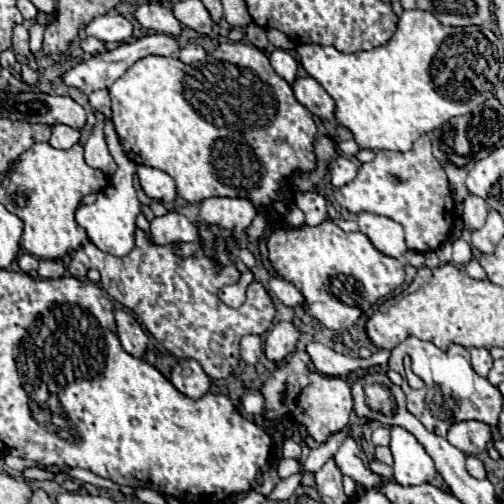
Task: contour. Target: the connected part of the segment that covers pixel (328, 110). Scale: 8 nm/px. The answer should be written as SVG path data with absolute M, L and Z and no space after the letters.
M314 78L296 80L294 92L298 102L304 104L312 114L334 122L334 100Z

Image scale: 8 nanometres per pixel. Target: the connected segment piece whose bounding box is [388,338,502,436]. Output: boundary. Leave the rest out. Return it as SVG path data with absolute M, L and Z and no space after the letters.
M406 338L402 344L398 344L390 352L388 368L396 372L404 372L404 366L402 366L404 354L412 358L414 374L418 374L426 382L426 388L422 390L412 390L412 388L404 390L408 412L416 416L424 424L426 430L438 436L446 436L450 424L462 422L462 420L480 420L488 426L496 426L498 414L502 410L502 394L496 386L492 386L486 378L478 376L472 370L470 354L466 352L466 348L450 346L448 352L442 352L432 342L424 342L418 338Z

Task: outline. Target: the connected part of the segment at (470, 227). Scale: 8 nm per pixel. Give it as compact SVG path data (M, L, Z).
M468 194L466 200L464 200L464 212L462 212L464 228L468 232L474 232L474 230L482 228L486 216L488 216L488 204L482 198L478 198L474 194Z

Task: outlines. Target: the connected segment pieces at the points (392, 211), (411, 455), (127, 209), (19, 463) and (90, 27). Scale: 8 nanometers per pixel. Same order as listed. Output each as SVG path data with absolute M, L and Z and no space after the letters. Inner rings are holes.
M420 136L408 152L376 152L376 158L368 164L362 164L358 176L350 184L334 190L334 198L350 214L370 212L402 224L406 232L406 244L416 252L430 252L446 242L454 220L450 184L444 168L432 156L432 144L428 136Z
M392 428L390 450L394 454L394 480L402 486L416 486L432 482L436 478L436 468L432 458L426 454L422 444L404 428Z
M110 120L104 122L104 134L106 134L106 144L110 148L110 154L114 156L114 160L118 164L118 170L110 178L110 184L98 194L94 204L86 204L86 206L80 206L76 210L76 222L86 230L92 244L96 244L102 252L108 252L112 256L126 256L134 248L136 216L142 210L140 202L138 202L138 196L136 196L136 190L132 186L132 176L136 172L136 164L124 154L122 146L120 146L120 140L118 140L118 134L116 134Z
M4 456L2 458L6 462L6 466L14 468L14 470L24 470L28 466L40 466L38 462L32 462L32 460L26 460L26 458L12 458L12 456Z
M110 12L110 14L98 16L90 24L86 24L84 32L110 44L110 42L126 42L126 40L130 40L132 32L134 32L134 26L122 14Z

